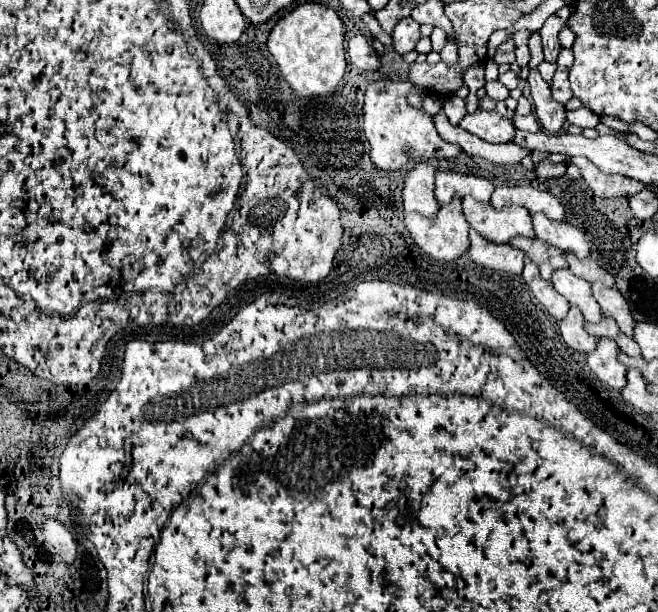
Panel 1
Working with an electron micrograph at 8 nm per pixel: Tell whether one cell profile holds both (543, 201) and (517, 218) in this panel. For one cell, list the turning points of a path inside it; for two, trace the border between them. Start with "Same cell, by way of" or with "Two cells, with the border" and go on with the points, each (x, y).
Two cells, with the border (490, 204), (492, 204), (492, 207), (495, 207), (498, 211), (501, 211), (506, 207), (514, 205), (525, 207), (529, 211), (529, 214), (532, 216)

